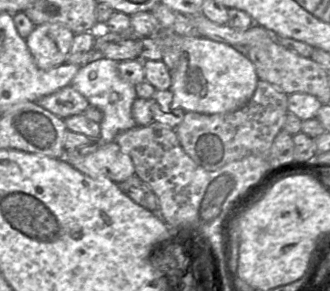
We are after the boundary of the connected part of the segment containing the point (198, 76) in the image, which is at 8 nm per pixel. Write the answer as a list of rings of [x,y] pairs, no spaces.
[[[181,37],[181,56],[176,68],[171,71],[173,98],[185,112],[220,114],[236,111],[252,98],[259,81],[254,64],[250,59],[231,45],[216,42],[204,37]]]

